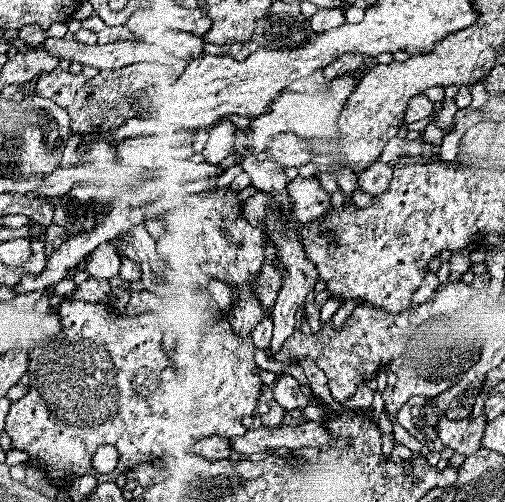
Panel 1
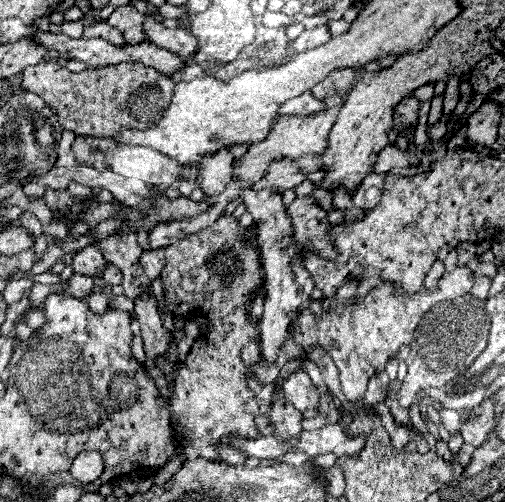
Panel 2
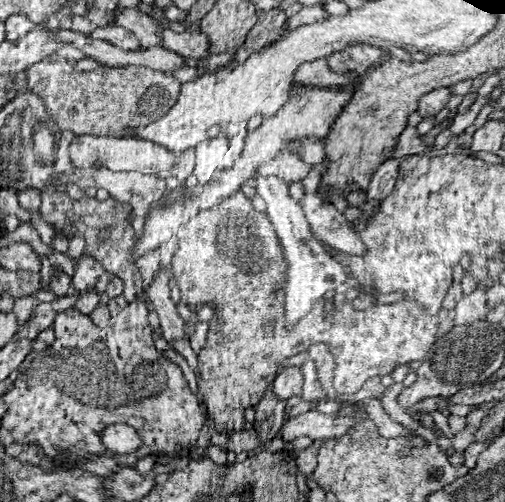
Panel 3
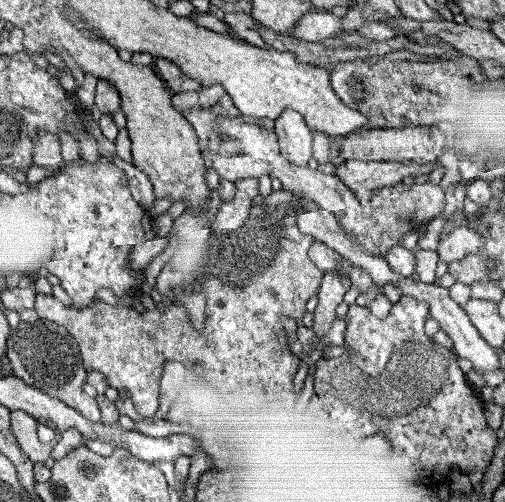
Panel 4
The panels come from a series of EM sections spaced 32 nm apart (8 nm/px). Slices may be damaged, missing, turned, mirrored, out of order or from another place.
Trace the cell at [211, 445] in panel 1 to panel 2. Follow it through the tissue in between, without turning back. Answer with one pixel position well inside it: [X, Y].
[232, 457]

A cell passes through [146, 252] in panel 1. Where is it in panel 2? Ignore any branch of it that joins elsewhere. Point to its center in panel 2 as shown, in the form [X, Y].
[124, 253]

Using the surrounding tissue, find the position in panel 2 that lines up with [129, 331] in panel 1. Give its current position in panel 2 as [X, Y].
[103, 328]

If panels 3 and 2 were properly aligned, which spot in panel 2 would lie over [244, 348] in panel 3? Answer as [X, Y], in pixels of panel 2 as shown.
[229, 374]

